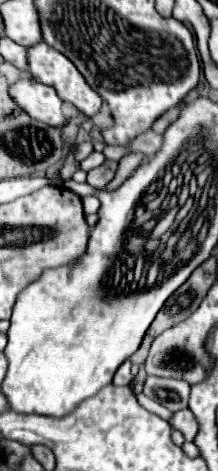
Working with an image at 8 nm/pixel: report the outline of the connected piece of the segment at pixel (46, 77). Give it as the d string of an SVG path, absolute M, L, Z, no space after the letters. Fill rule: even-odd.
M46 42L28 48L28 70L42 84L54 86L64 102L74 104L86 116L98 114L102 98L86 84L78 68L56 48Z

